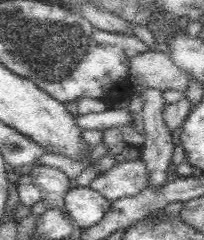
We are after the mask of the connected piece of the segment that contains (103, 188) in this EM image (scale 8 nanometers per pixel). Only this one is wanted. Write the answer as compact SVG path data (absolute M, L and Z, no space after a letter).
M127 161L113 165L109 170L90 180L89 187L110 202L126 195L138 194L146 188L147 170L140 161Z

